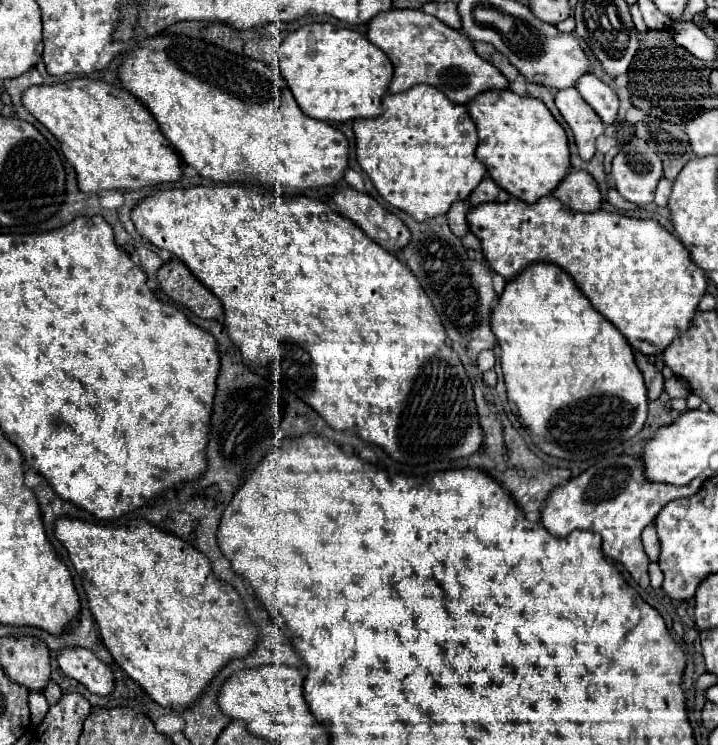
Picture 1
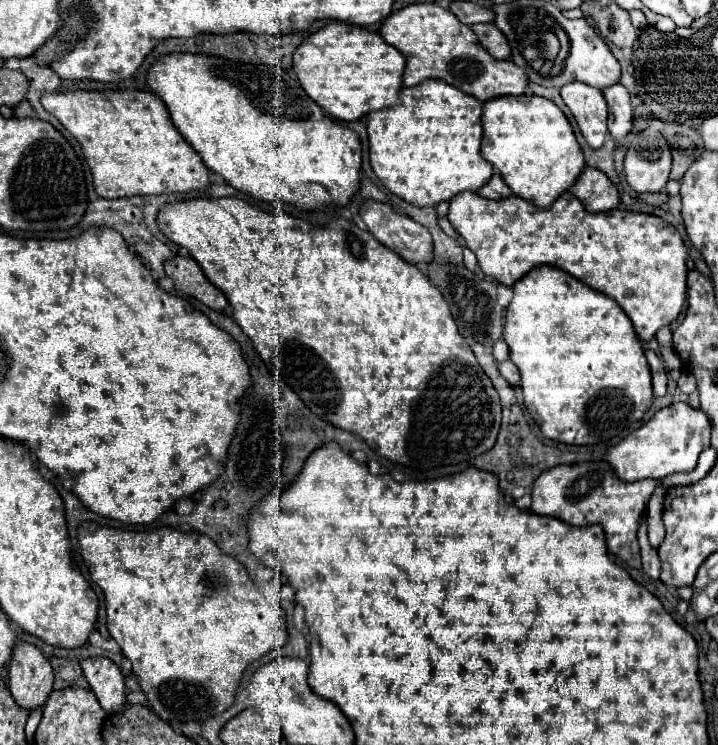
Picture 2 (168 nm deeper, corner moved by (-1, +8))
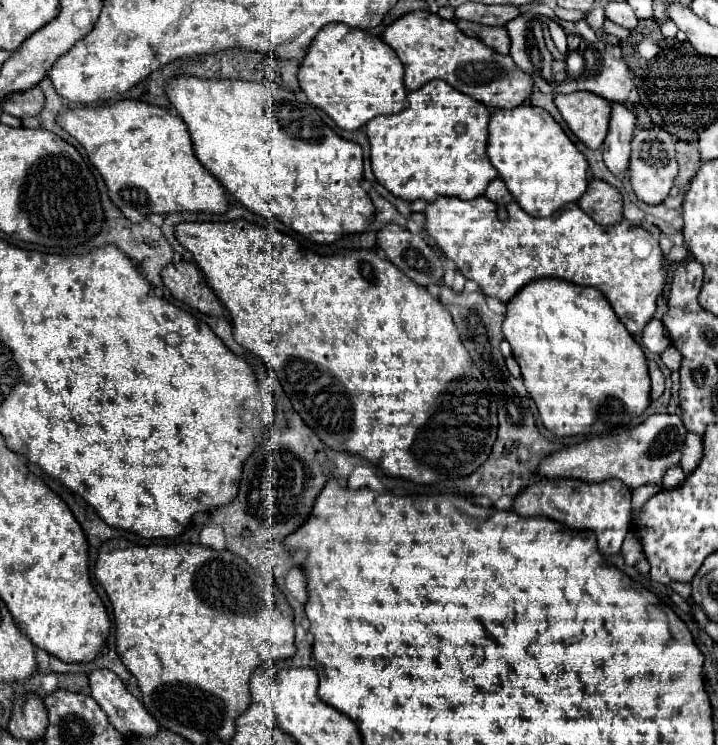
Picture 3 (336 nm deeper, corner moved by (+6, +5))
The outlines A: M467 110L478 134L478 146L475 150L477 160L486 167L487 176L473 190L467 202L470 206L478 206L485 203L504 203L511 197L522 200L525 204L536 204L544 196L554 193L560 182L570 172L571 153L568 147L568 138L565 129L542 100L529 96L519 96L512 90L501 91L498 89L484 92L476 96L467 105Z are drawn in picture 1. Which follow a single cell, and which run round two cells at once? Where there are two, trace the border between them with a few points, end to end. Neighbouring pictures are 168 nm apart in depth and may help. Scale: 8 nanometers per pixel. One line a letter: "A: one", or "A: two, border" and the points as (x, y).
A: two, border (487, 175), (499, 185), (511, 196)

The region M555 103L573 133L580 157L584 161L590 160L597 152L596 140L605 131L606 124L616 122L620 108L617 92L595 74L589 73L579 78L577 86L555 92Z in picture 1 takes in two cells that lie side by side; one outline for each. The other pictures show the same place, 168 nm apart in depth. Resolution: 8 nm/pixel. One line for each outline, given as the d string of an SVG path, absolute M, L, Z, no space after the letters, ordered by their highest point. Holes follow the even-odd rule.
M589 73L579 78L577 88L588 105L592 106L597 116L600 116L604 125L614 124L620 108L617 92L608 84Z
M575 87L555 92L555 103L573 133L580 157L590 160L597 152L596 140L606 125Z

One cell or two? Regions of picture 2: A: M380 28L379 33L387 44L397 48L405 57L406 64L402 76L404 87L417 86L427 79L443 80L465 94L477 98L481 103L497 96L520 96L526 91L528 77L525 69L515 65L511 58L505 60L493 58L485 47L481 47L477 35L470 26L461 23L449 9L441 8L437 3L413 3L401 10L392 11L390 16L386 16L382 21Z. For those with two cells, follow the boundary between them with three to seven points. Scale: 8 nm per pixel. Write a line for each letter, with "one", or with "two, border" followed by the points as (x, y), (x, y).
A: one

